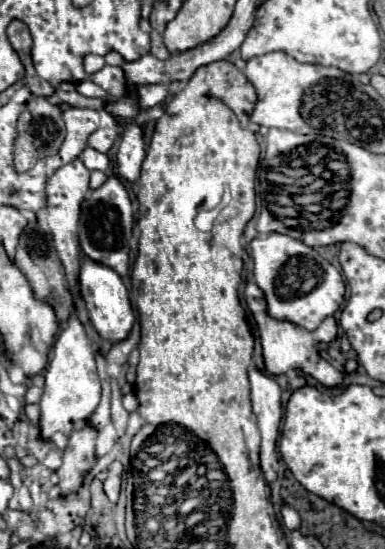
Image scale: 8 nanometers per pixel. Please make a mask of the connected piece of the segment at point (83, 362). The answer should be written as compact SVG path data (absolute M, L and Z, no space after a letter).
M71 313L67 325L59 331L45 371L45 387L41 395L41 437L49 439L53 433L69 433L75 423L85 421L101 399L101 383L95 367L95 353L77 313Z

